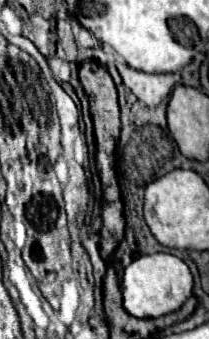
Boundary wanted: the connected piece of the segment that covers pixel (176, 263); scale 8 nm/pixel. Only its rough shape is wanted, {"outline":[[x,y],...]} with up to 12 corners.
{"outline":[[165,252],[133,260],[123,308],[159,318],[191,296],[193,276]]}

